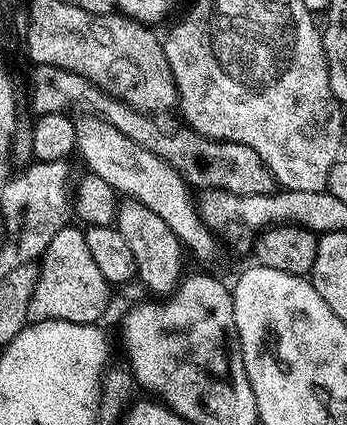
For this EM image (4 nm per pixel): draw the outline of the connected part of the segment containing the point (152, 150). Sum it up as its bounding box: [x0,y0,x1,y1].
[31,64,276,196]

